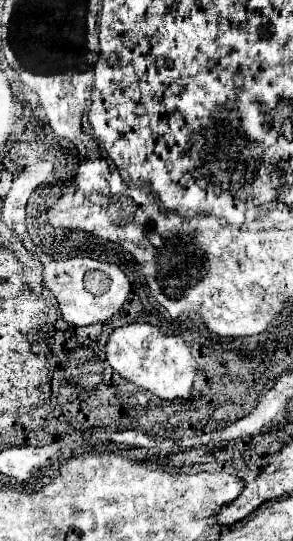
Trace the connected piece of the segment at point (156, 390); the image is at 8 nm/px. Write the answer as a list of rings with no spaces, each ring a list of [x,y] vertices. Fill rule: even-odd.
[[[128,324],[116,328],[106,344],[108,364],[132,384],[152,392],[162,400],[192,398],[192,384],[196,376],[196,360],[192,352],[186,352],[186,342],[178,334],[162,334],[152,324]]]

